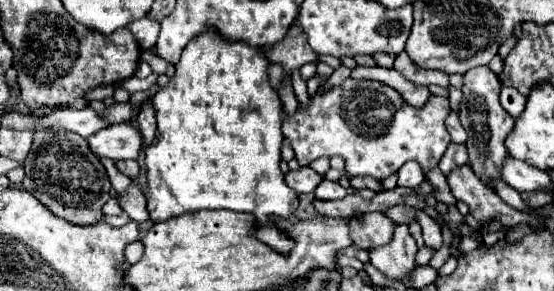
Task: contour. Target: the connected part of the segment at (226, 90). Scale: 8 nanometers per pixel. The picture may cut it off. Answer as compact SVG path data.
M203 32L197 38L193 38L183 54L179 64L175 66L175 74L169 82L169 88L161 88L157 90L157 94L153 96L153 106L155 106L155 118L157 118L157 138L153 140L153 144L145 150L145 172L147 172L147 188L145 188L145 198L147 198L147 210L149 210L149 218L153 222L163 222L169 220L173 216L179 216L183 212L189 210L233 210L233 212L247 212L255 218L255 234L259 240L263 240L263 244L267 244L269 248L275 248L275 252L289 256L291 248L293 248L293 240L285 234L285 230L277 224L277 220L287 220L295 214L297 206L299 206L299 194L295 194L283 180L283 172L279 168L281 162L281 144L283 144L283 134L281 134L281 102L277 92L269 86L269 78L267 78L267 66L269 60L263 56L263 52L259 48L247 46L243 42L229 42L221 36L217 36L217 32Z

